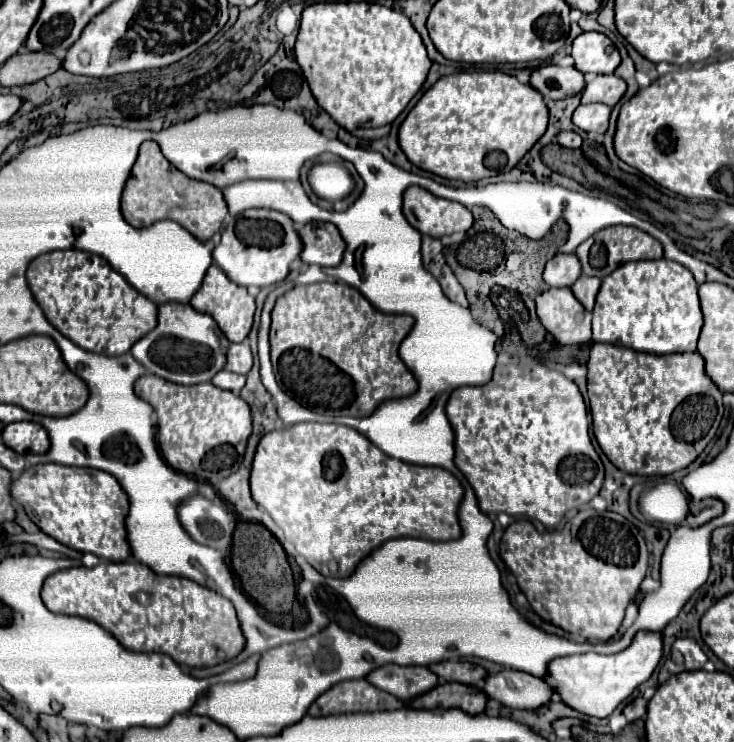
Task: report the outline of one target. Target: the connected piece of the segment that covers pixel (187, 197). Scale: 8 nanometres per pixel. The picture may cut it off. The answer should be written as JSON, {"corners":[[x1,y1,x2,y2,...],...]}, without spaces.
{"corners":[[148,140,140,146,138,160,122,194,122,216,126,222,130,222,130,226,146,228,158,220,174,220,198,240,210,240,220,230,226,214,226,202,216,186,192,180,182,174,162,156,156,142]]}

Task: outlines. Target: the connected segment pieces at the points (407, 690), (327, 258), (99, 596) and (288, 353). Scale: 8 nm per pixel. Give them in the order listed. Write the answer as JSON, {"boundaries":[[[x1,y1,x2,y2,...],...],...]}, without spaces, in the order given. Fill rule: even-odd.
{"boundaries":[[[380,666,372,670,366,678,372,686,396,696,402,702,408,702,428,690,432,690,438,684,436,674,432,674,424,666]],[[308,222,302,228,298,228,298,234,302,238,300,260,304,264,318,264,318,266,340,264,346,244,334,224]],[[133,557,133,561,130,562,100,562,98,566,94,566,94,568,86,568,86,566,78,566,78,568,68,568,68,570,58,570,58,572,54,572,52,576,48,576,46,578,46,582,44,582,44,588,42,588,42,600,44,600,44,604,46,604,46,608,50,610,50,612,58,612,58,614,70,614,70,616,80,616,80,618,88,618,88,620,94,620,94,622,98,622,104,630,108,630,108,632,112,632,114,634,114,638,124,646,124,648,128,648,128,650,136,650,136,652,162,652,162,654,168,654,174,662,178,662,178,664,186,664,186,666,192,666,192,668,202,668,202,666,214,666,214,664,218,664,218,662,224,662,224,660,232,660,234,656,238,656,240,654,240,650,244,648,244,636,242,636,242,630,240,630,240,624,238,624,238,618,236,618,236,610,234,610,234,606,232,606,232,602,230,600,226,600,224,596,220,596,220,594,216,594,216,592,212,592,212,590,208,590,208,588,204,588,204,586,200,586,200,584,196,584,196,582,192,582,192,580,188,580,188,578,176,578,176,576,160,576,160,574,154,574,148,566,144,566,144,564,140,564],[116,588,122,588,122,590,126,590,130,596,122,602,122,616,120,616,120,612,116,612,114,608,112,608,112,604,106,604,106,600,108,598,112,598,114,594,116,594]],[[320,282,320,284,308,284,308,286,294,286,292,290,288,290,286,294,282,294,276,300,276,306,272,310,272,326,270,326,270,356,272,356,272,366,274,366,274,374,280,380,282,388,286,392,292,390,294,398,298,402,302,402,306,408,310,408,312,412,318,414,332,414,332,416,368,416,374,412,374,408,386,400,386,398,402,398,402,396,410,396,416,392,418,382,412,376,412,372,404,366,404,362,398,356,398,346,404,340,404,336,412,330,414,326,414,318,412,316,386,316,382,312,378,312,356,288,344,284,344,282]]]}

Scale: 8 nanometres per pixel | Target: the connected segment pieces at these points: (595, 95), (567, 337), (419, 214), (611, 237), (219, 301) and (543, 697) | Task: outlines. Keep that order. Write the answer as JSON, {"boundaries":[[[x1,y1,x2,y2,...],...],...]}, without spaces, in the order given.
{"boundaries":[[[614,74,610,76,596,76,590,80,582,90,582,104,602,102,606,106,614,106,622,94,626,92,626,82]],[[550,288,536,298,542,326,560,344,586,344,592,338,592,314,572,296,570,288]],[[420,186,404,192,404,216,420,232,442,238,454,232,466,232,474,218,462,204,438,198]],[[610,226,604,228,600,232,596,232,592,238,588,238,586,242,582,242,574,254,578,256,580,264,582,264,582,274,586,276,598,276,604,278,610,272,616,270,616,266,630,262,630,260,656,260,662,258,662,244,652,238,650,234,638,230,638,228,630,228,630,226]],[[214,264,208,268,200,290,190,300,190,306,200,310,200,312,204,312,204,314,210,314,218,322,220,330,224,332,224,336,230,342,242,342,248,336,248,332,252,328,254,310,256,310,254,298,246,292,246,288,234,284,232,280,228,280,228,276,218,266,214,266]],[[500,670,498,674,488,674,484,680,484,694,498,700,508,708,534,710,546,704,552,696,552,688,536,676,518,670]]]}

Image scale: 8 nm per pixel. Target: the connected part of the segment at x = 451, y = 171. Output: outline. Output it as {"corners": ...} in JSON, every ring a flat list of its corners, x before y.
{"corners":[[499,71,452,74,440,78,408,112,398,132,398,144,414,166,448,180,474,182,512,170,546,132,546,126,548,108,542,102,540,92,530,84,520,84,514,76]]}

